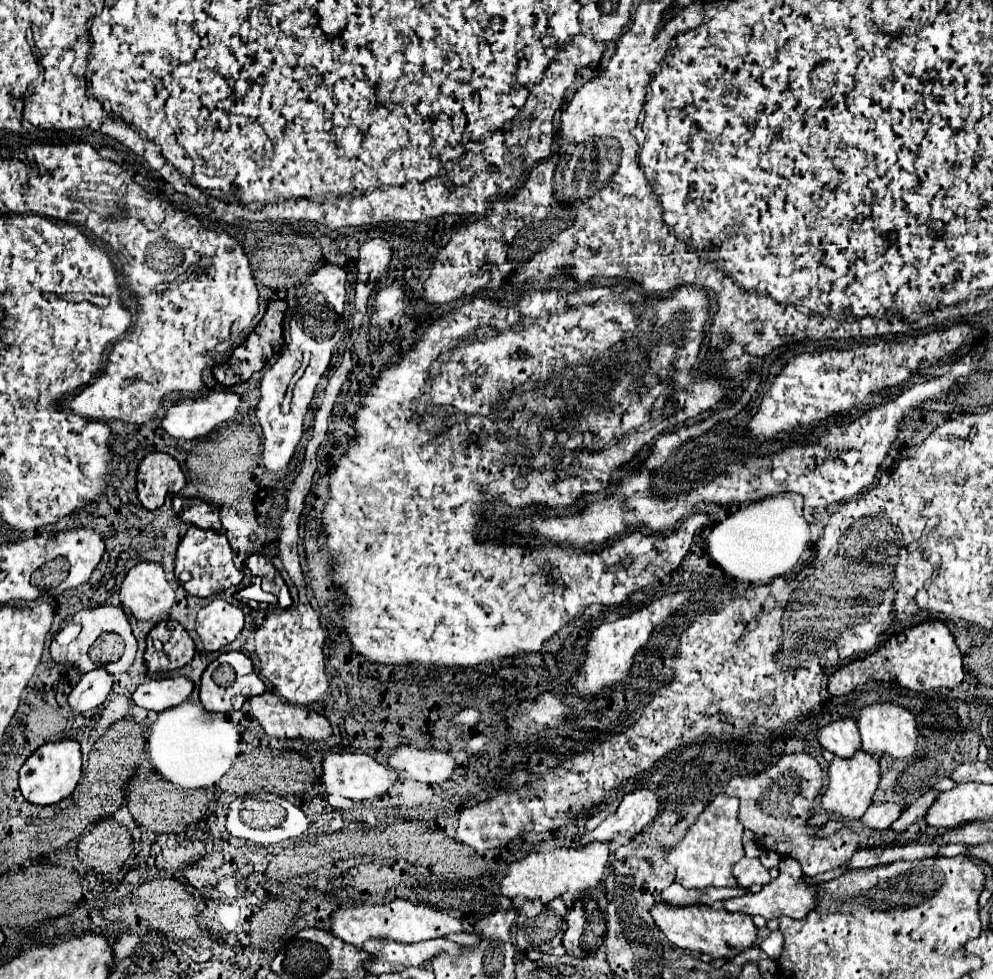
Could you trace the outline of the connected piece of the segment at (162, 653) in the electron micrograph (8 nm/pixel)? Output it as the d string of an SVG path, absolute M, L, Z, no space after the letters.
M172 619L160 621L146 637L146 665L154 673L184 667L194 657L194 641L188 631Z

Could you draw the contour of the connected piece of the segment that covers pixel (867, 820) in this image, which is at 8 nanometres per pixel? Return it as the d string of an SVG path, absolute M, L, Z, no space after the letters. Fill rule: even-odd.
M872 803L872 807L864 813L862 823L870 829L888 829L902 813L900 805L894 803Z

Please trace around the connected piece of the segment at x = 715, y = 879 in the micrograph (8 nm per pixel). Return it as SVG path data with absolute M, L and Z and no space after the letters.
M718 795L700 813L696 823L688 827L684 839L670 847L666 861L670 861L670 865L676 867L676 883L680 883L686 889L704 889L710 885L714 887L736 885L732 865L744 857L744 845L742 845L744 825L738 819L738 805L740 801L728 795Z

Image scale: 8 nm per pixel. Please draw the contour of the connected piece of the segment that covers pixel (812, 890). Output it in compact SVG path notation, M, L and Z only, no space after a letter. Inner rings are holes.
M782 859L778 869L780 869L780 875L770 881L768 885L762 887L762 891L758 893L748 893L744 897L736 897L736 899L726 899L722 901L722 907L728 909L728 911L740 911L740 913L748 913L748 915L760 915L764 917L766 921L770 919L776 919L776 917L792 917L792 919L802 919L806 917L808 911L812 911L812 905L816 901L816 887L814 885L808 885L802 881L802 871L800 871L800 865L796 865L798 861L794 859Z

